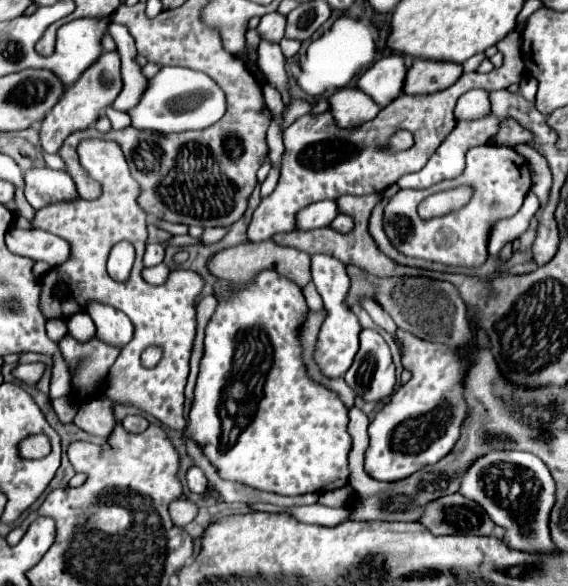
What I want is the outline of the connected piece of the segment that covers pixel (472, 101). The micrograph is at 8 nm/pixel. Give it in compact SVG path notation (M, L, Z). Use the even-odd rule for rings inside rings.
M471 89L459 97L457 107L455 107L455 117L457 119L475 119L475 117L483 117L489 111L491 111L489 93L483 89Z

